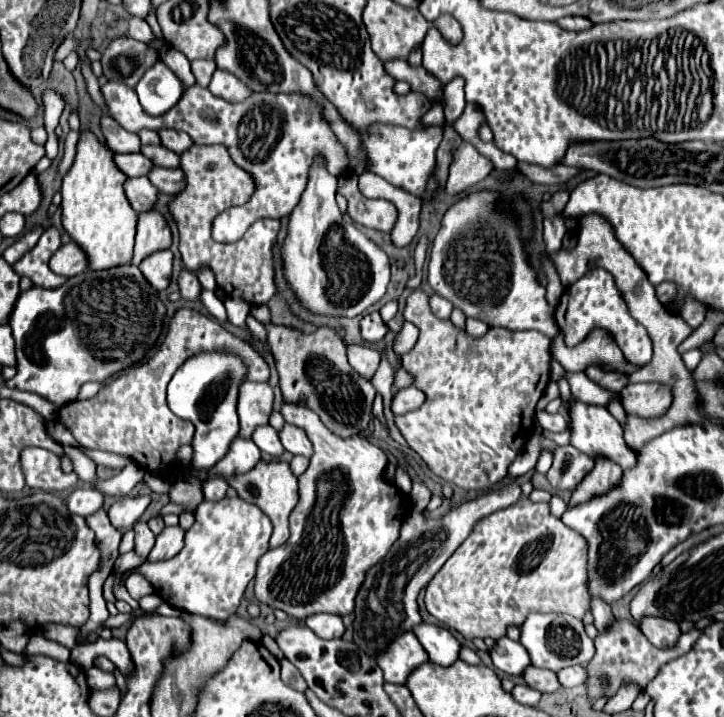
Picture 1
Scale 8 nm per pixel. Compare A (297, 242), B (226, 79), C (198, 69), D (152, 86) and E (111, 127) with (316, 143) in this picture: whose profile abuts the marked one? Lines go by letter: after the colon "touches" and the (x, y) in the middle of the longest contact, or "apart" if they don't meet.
A: touches (308, 181)
B: touches (224, 98)
C: touches (201, 86)
D: touches (147, 112)
E: touches (120, 124)

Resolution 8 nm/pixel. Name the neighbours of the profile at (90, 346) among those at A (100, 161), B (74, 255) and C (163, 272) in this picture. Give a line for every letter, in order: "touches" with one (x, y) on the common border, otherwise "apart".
A: touches (108, 268)
B: touches (76, 274)
C: touches (146, 279)

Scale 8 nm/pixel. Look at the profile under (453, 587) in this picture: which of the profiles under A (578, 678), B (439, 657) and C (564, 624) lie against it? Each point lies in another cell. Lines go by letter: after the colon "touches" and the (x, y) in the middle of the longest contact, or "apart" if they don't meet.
A: apart
B: touches (442, 625)
C: touches (550, 612)

